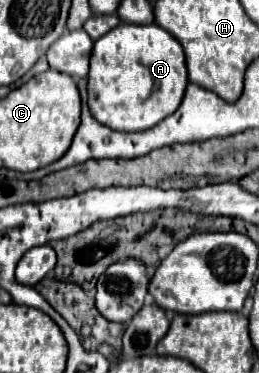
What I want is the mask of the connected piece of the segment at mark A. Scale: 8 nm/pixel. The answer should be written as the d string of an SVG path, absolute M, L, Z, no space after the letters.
M123 24L93 44L91 68L87 76L87 104L91 116L121 132L153 128L171 116L187 88L187 66L181 44L157 24Z

